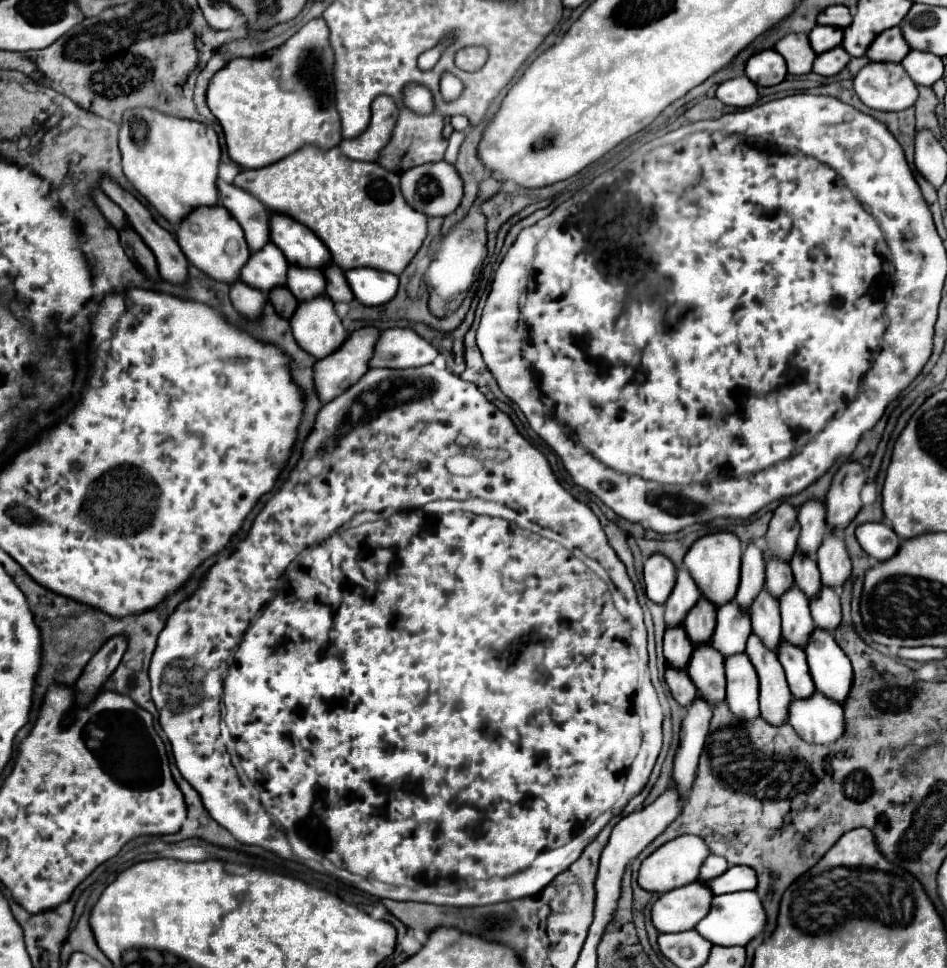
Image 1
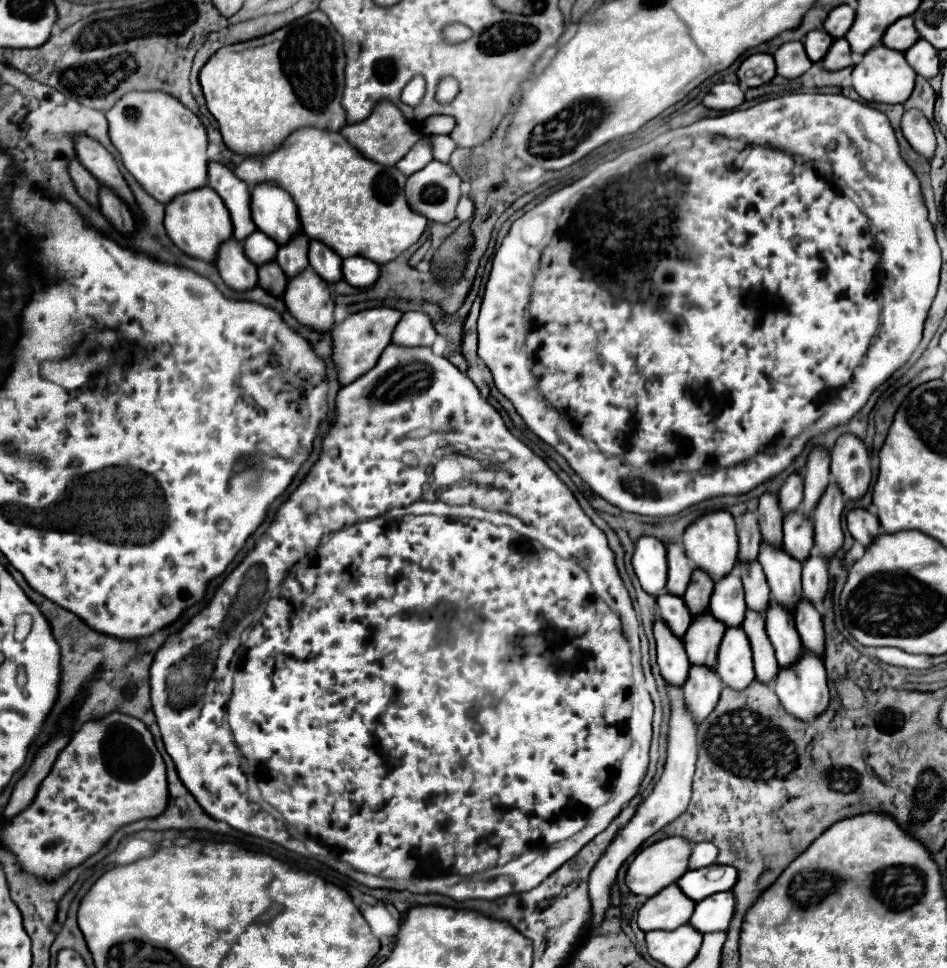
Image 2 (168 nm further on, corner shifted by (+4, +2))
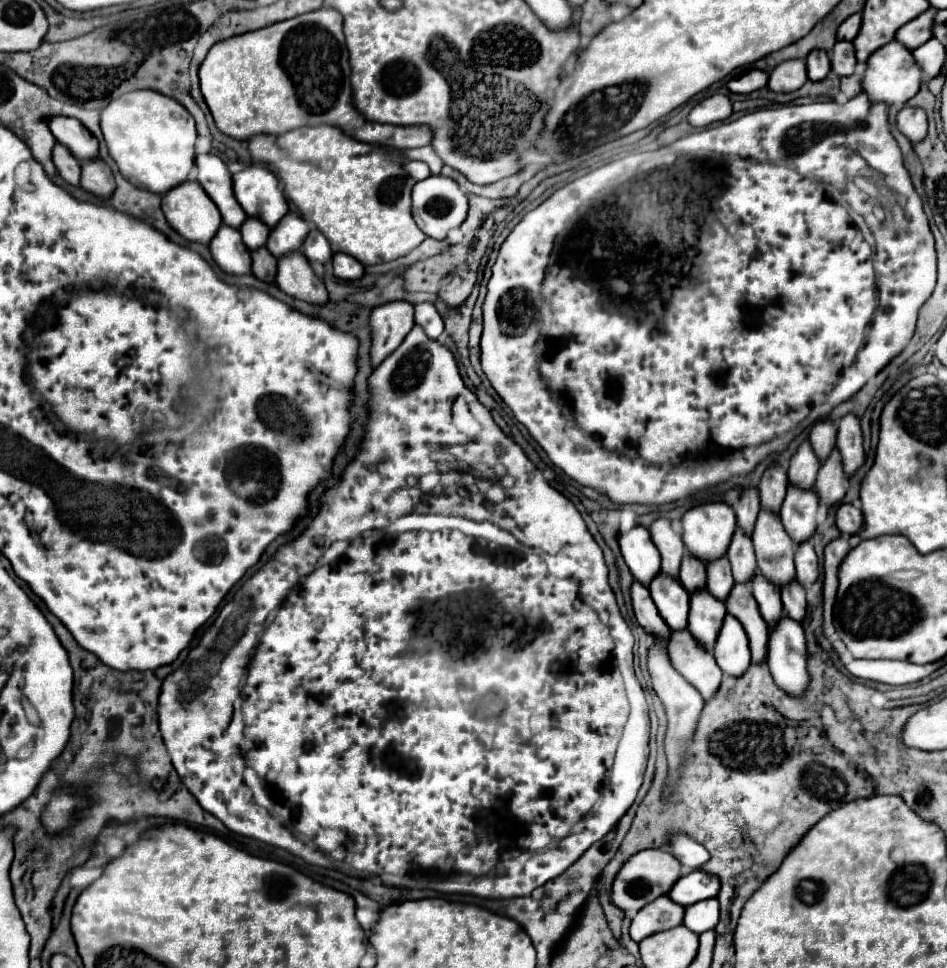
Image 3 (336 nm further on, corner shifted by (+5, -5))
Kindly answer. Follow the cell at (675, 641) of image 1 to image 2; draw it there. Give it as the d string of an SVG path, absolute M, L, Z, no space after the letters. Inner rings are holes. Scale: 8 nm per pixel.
M660 594L656 598L658 604L658 614L660 618L670 626L670 630L682 638L684 632L688 630L692 616L690 612L686 612L686 604L682 604L682 596L668 596L668 594Z

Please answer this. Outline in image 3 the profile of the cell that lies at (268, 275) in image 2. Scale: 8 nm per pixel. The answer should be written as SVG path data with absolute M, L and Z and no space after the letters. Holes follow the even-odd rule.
M263 247L261 251L253 251L253 275L265 283L275 283L277 275L277 259L269 255L269 251Z

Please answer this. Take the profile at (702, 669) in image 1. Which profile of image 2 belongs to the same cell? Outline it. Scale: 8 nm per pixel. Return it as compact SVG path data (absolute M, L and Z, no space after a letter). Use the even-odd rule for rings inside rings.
M710 612L706 616L698 616L698 620L692 620L686 636L682 638L690 664L712 668L716 664L718 646L724 632L726 628L722 628L722 624L718 624Z

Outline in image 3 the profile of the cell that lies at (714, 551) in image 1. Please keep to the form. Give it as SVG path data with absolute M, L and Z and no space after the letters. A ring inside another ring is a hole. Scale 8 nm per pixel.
M705 503L683 515L683 543L703 563L721 559L737 529L735 513L725 503Z

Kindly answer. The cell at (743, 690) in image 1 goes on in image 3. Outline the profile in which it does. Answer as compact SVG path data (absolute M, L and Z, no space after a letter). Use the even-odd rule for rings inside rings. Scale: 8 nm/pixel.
M733 615L725 617L725 627L721 629L721 635L717 637L713 655L721 671L731 677L741 677L749 669L751 665L749 641L741 623L737 623Z

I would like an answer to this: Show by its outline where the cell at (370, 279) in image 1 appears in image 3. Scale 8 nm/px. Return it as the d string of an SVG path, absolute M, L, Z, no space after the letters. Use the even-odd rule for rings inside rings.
M333 253L333 273L339 279L345 281L357 281L365 275L365 267L361 263L357 263L357 259L349 259L349 255L337 255Z

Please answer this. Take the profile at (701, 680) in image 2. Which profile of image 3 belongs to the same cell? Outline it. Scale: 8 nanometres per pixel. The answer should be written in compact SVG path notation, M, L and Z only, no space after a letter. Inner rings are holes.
M681 631L681 635L673 635L673 643L669 645L669 659L673 667L691 683L705 701L715 697L717 687L721 685L721 669L717 667L713 653L701 651L693 639L689 639L689 631Z

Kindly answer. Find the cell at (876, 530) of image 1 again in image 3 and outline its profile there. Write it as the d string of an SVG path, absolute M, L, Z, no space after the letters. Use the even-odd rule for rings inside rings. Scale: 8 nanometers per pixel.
M841 505L837 509L837 527L843 533L843 537L851 537L857 535L863 529L863 513L859 507L855 505Z

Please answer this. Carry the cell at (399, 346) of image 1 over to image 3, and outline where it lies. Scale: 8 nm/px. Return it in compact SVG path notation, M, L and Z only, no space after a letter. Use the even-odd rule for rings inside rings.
M421 303L415 307L415 323L423 327L429 339L437 339L443 333L443 321L431 303Z

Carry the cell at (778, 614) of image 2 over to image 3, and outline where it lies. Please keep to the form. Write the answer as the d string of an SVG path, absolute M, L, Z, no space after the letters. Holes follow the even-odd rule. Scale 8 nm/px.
M757 575L757 579L753 581L753 597L759 603L759 611L761 611L763 619L767 621L769 629L773 631L773 627L783 617L783 603L781 603L779 587L765 583L765 579L761 579L761 575Z

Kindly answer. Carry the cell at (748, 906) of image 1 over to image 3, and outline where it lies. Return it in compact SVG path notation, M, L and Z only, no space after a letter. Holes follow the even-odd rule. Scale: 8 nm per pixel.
M705 899L701 903L689 905L685 909L687 921L683 919L683 923L687 923L687 927L693 933L703 933L709 929L715 929L719 923L719 901L717 899Z

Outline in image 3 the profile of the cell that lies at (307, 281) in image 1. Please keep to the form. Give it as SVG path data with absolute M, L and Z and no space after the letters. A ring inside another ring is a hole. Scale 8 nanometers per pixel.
M289 213L285 219L281 219L279 227L275 227L269 235L269 253L277 259L281 259L287 253L295 253L301 249L305 237L309 233L309 223L301 219L295 213Z

